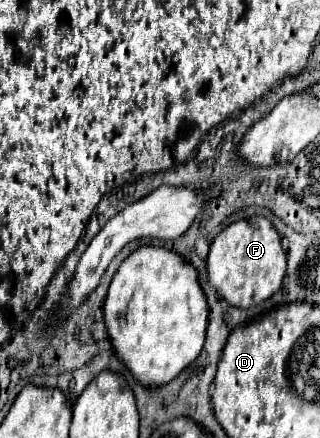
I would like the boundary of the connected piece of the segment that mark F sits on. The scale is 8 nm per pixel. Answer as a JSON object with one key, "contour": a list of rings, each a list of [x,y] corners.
{"contour":[[[264,216],[232,222],[214,238],[208,254],[208,280],[230,306],[256,306],[282,286],[286,274],[286,252],[282,250],[280,240],[278,230]]]}

